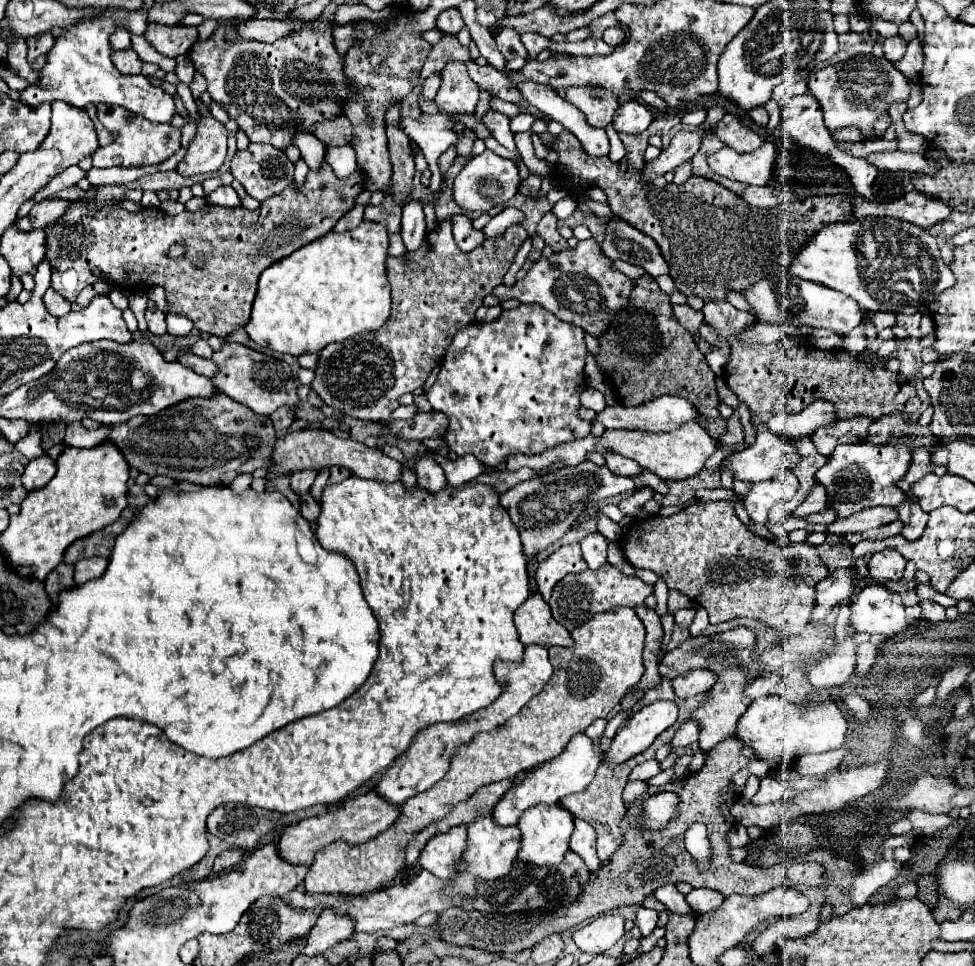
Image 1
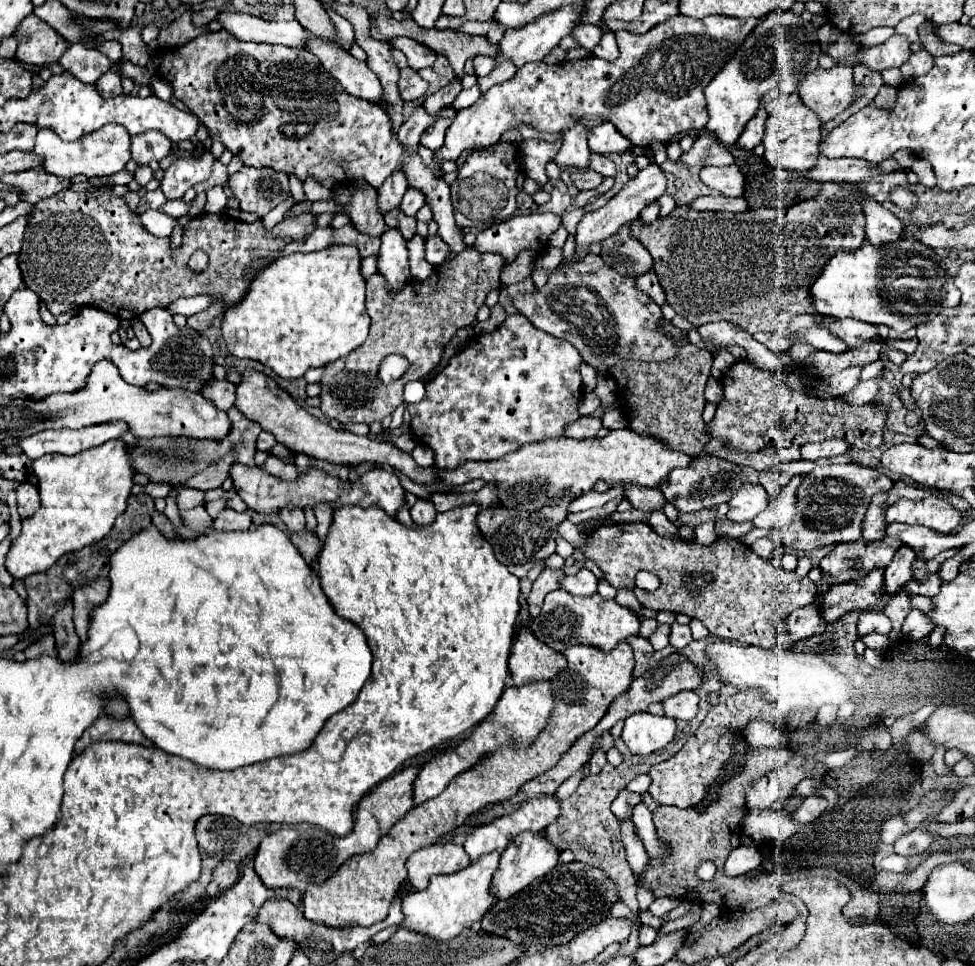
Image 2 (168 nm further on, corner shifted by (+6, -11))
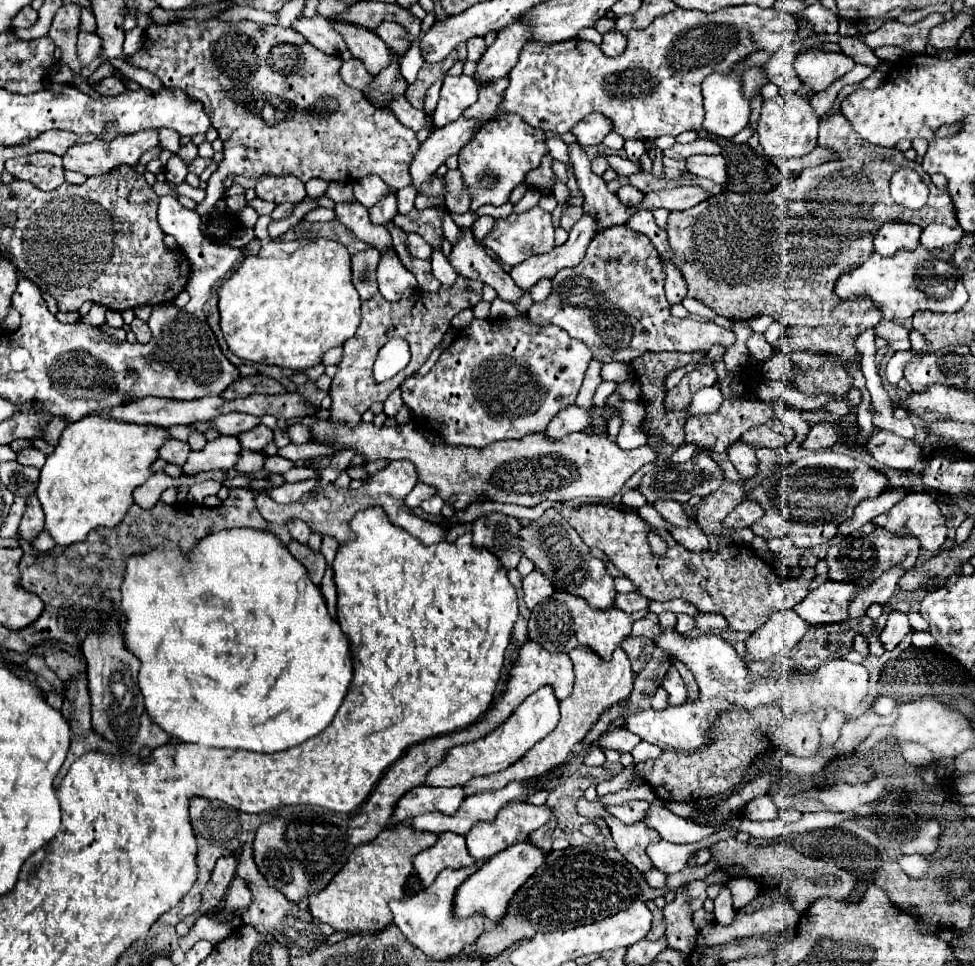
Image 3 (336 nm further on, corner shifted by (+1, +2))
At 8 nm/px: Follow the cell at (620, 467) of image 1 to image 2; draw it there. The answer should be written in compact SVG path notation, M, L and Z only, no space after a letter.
M625 487L627 499L635 509L643 511L661 511L665 505L665 499L657 493L657 489L645 489L645 487Z

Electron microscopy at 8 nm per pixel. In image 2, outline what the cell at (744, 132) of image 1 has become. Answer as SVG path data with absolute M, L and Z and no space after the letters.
M701 133L697 141L693 143L691 151L679 157L679 163L687 167L695 167L695 165L697 167L705 167L705 165L725 167L725 165L733 165L733 155L715 137Z

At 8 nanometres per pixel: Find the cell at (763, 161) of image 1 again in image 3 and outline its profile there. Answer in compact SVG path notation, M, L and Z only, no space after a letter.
M692 156L686 162L688 162L688 172L696 176L708 178L722 186L728 182L728 170L726 170L724 156Z

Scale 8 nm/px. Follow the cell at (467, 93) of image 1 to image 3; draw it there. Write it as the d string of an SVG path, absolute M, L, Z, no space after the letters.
M382 22L376 28L376 34L386 42L386 46L390 50L394 50L400 56L404 56L404 52L408 52L412 48L412 44L408 40L408 32L404 30L404 26L400 26L396 22Z

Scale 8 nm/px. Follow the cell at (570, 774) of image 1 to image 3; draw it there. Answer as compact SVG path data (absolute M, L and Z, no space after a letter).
M510 802L508 806L504 806L498 812L498 816L492 822L478 822L476 826L472 826L472 830L466 834L468 852L476 860L480 860L480 858L492 858L496 852L508 848L512 842L528 838L534 830L538 830L544 822L548 822L550 814L552 812L544 804L536 806L536 804L528 804L528 802Z

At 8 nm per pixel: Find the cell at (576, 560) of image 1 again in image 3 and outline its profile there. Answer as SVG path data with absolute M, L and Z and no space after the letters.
M538 570L530 572L524 578L524 602L526 606L532 610L538 602L542 602L544 598L548 598L554 592L552 580L546 578L546 574L538 574Z

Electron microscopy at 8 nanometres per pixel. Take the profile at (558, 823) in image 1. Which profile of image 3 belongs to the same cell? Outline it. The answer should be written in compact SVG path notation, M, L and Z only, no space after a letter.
M520 840L514 842L512 846L508 846L506 850L502 850L500 854L492 856L478 872L474 872L456 892L456 900L454 900L454 912L458 918L466 918L474 912L484 912L484 916L488 920L500 920L508 908L510 898L514 896L514 892L544 864L546 854L532 846L528 840Z

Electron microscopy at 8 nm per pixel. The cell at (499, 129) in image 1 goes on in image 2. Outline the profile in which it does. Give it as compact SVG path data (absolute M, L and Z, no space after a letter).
M675 15L645 35L617 31L615 37L621 55L613 63L603 63L593 55L555 65L543 61L525 63L513 79L491 87L475 105L457 113L445 133L443 147L433 151L435 165L441 167L445 161L457 161L467 149L487 147L487 141L499 141L505 131L517 129L523 123L545 133L565 133L577 123L595 127L609 121L635 147L671 141L687 131L699 131L707 123L703 89L731 61L739 45L757 25L759 19L723 15L691 19Z

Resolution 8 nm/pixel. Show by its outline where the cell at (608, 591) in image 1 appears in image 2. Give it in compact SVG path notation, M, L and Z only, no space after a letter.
M555 589L545 597L541 613L535 619L531 619L529 629L537 639L541 639L557 653L563 653L571 645L591 645L591 647L599 647L601 651L611 651L617 643L639 633L639 619L633 611L617 605L615 601L603 599L599 593L595 597L591 595L583 599L583 597L567 595L567 591L563 589Z

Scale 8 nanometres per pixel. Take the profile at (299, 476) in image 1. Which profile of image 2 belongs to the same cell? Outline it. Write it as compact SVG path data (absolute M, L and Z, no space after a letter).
M295 509L281 511L281 521L285 523L289 533L301 533L305 529L305 515L303 515L303 511L295 511Z

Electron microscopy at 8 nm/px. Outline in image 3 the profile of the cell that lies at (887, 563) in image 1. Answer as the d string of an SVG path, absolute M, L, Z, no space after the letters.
M826 580L816 590L812 590L804 602L800 602L794 610L810 624L832 624L848 620L848 606L852 598L860 592L860 588L850 582L832 582Z

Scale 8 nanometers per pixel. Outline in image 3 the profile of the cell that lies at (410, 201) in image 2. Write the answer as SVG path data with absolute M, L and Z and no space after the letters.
M408 186L408 188L398 190L396 194L398 194L398 212L400 214L408 214L414 208L414 200L416 200L418 192L412 186Z

